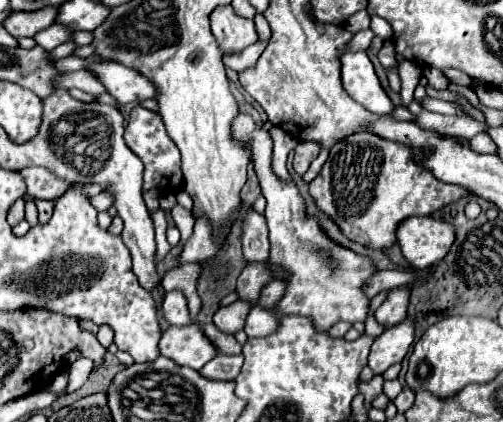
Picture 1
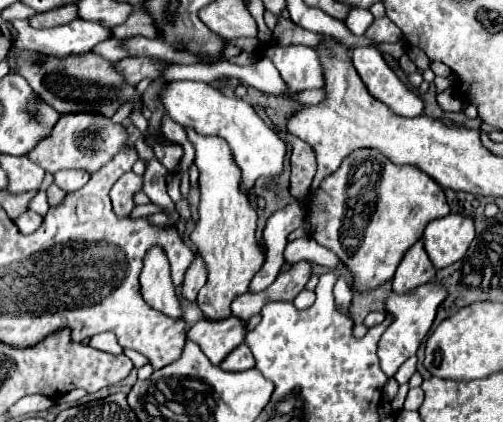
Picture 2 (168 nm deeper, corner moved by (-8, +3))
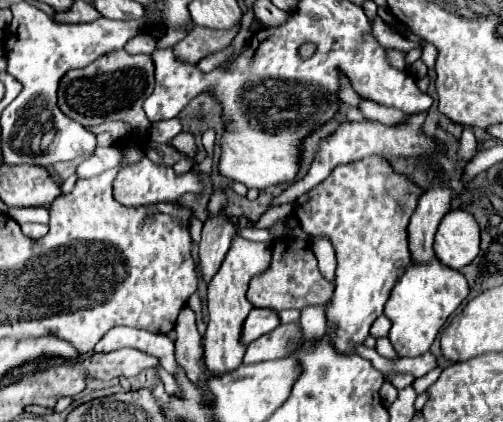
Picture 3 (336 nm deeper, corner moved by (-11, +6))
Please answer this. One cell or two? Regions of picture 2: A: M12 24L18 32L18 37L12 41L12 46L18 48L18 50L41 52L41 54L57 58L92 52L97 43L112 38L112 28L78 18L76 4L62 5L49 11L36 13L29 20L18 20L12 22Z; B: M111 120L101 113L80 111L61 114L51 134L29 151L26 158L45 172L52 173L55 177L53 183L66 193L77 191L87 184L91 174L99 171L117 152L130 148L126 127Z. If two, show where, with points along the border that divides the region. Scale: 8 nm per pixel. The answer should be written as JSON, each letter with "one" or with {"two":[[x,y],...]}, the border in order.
{"A":{"two":[[77,18],[65,24],[47,28],[35,28],[28,20]]},"B":{"two":[[52,173],[59,169],[77,168],[85,170],[90,174]]}}

